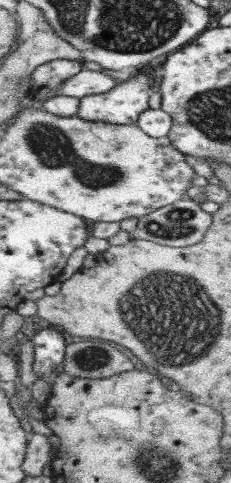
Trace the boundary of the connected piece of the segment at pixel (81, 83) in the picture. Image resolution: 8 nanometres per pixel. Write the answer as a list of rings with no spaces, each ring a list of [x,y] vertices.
[[[84,68],[79,74],[63,81],[58,86],[56,92],[51,93],[82,99],[84,96],[109,92],[117,86],[119,77],[118,75],[112,75],[110,73],[105,74],[102,70],[91,71]]]

